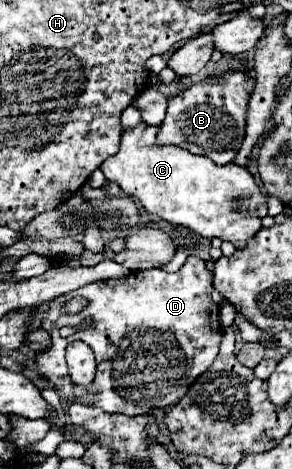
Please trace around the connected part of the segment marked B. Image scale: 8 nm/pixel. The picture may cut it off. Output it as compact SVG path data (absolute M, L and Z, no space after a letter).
M224 71L206 75L168 101L166 119L160 125L156 141L160 145L178 145L190 153L204 155L216 165L226 165L236 157L244 137L244 121L248 97L252 93L252 77L244 71Z

